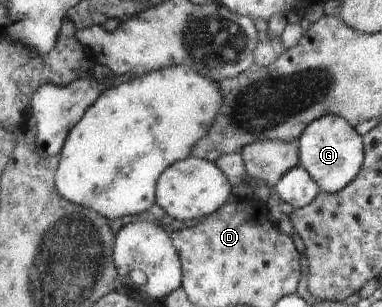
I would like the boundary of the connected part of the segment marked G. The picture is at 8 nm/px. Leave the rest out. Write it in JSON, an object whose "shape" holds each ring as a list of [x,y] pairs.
{"shape":[[[329,114],[317,118],[303,130],[302,136],[298,137],[297,141],[299,165],[306,170],[321,191],[339,193],[340,190],[346,189],[362,170],[362,158],[364,158],[362,138],[352,128],[351,123],[341,116]]]}

